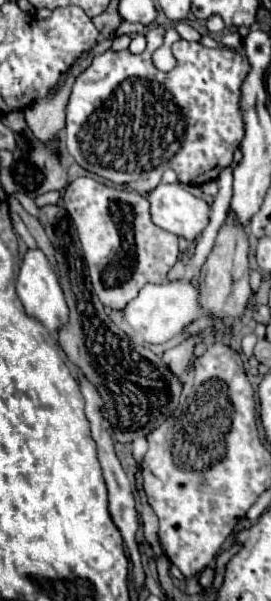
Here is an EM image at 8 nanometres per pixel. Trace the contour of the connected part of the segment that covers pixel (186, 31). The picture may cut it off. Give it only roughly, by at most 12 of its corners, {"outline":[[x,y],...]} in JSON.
{"outline":[[186,22],[174,28],[184,40],[200,40],[200,34]]}

